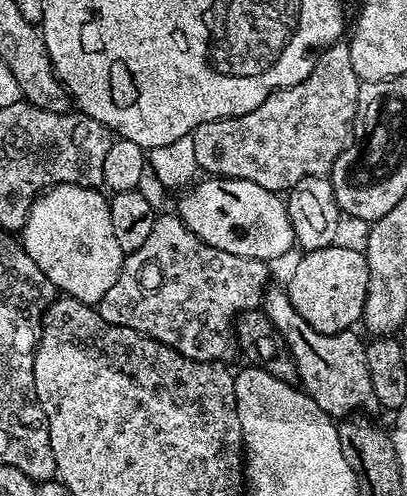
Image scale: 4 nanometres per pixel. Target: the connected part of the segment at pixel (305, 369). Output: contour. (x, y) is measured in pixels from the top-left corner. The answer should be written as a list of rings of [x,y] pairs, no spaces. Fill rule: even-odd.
[[[272,287],[265,297],[265,311],[273,326],[285,338],[289,354],[297,366],[298,383],[321,410],[332,418],[346,418],[374,401],[373,382],[369,382],[369,362],[365,362],[367,344],[359,341],[358,331],[321,334],[297,314],[293,302],[282,287]]]

